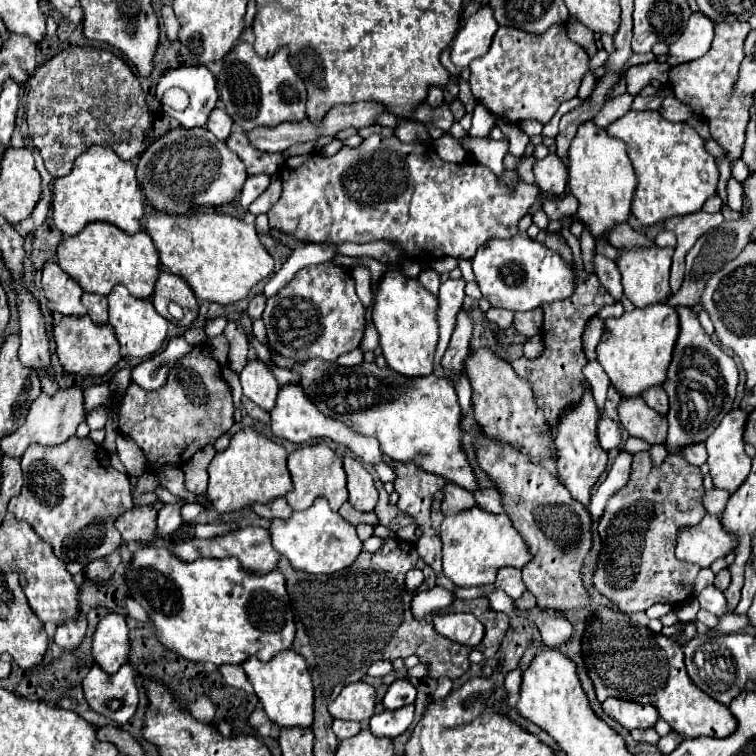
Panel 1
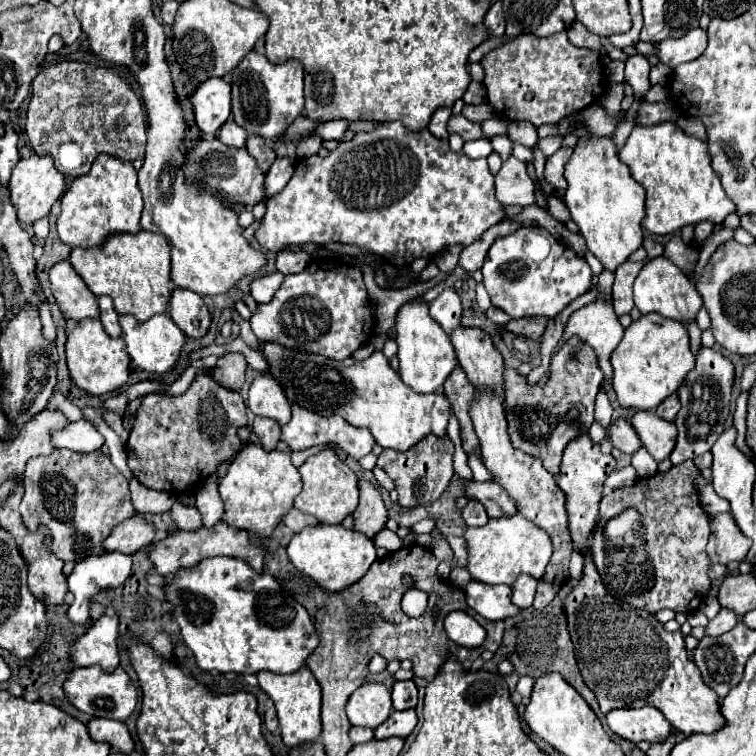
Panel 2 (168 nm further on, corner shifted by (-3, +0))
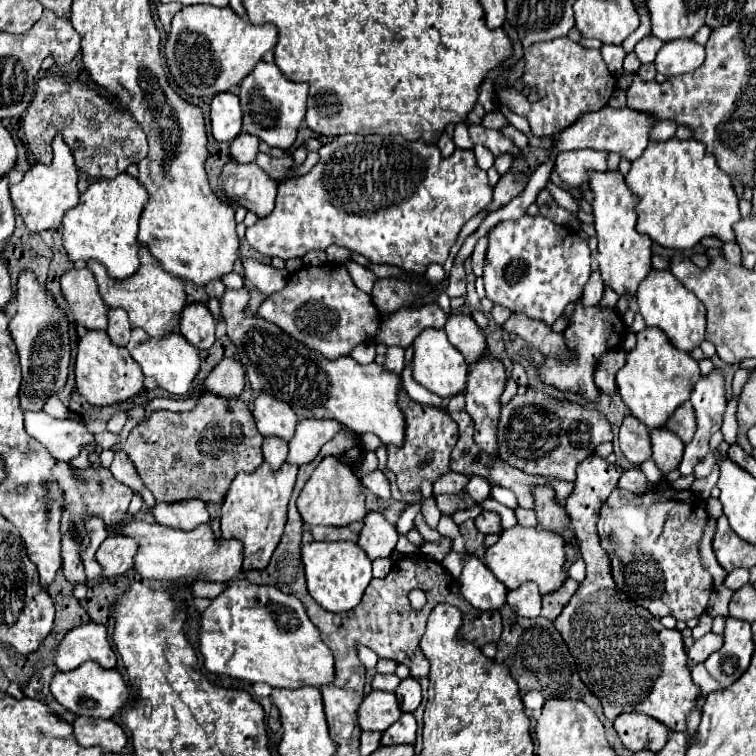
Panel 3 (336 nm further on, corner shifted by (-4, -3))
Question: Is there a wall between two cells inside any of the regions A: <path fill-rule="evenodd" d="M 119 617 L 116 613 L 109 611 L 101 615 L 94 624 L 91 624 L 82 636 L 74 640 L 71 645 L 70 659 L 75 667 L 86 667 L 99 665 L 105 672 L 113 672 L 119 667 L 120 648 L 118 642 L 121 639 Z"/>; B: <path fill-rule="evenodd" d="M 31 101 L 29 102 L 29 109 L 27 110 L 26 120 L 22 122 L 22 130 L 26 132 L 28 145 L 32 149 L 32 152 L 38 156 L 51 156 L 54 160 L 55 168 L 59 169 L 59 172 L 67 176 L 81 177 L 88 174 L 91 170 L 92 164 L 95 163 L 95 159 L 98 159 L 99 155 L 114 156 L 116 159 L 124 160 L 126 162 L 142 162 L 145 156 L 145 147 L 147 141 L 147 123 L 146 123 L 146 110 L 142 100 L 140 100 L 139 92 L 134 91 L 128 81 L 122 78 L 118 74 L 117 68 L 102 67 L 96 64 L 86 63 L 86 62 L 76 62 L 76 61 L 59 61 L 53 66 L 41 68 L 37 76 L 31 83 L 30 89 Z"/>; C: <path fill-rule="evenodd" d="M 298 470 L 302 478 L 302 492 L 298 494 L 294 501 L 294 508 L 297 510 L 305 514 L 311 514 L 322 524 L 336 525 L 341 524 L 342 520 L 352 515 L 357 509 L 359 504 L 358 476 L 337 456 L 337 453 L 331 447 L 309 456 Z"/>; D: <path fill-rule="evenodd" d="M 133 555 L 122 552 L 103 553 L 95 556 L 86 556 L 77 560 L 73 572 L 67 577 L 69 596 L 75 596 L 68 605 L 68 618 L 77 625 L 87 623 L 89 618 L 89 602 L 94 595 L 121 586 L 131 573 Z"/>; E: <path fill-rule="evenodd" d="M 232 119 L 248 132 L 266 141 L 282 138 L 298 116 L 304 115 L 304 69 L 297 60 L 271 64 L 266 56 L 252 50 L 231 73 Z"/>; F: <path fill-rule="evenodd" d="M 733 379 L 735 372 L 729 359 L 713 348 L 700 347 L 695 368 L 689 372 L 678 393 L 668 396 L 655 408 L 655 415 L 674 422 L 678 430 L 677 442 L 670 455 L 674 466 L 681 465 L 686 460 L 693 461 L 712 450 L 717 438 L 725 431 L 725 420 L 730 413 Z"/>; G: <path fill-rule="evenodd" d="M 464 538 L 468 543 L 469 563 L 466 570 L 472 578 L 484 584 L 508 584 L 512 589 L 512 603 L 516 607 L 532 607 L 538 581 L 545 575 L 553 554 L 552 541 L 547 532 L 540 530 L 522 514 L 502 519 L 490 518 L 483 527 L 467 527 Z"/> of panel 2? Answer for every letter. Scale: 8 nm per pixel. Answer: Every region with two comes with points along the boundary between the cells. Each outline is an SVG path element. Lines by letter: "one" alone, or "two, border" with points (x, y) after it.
A: one
B: one
C: one
D: one
E: one
F: two, border (677, 393), (676, 396), (680, 403), (680, 410), (675, 416), (674, 421)
G: two, border (537, 581), (530, 574), (522, 573), (510, 587)

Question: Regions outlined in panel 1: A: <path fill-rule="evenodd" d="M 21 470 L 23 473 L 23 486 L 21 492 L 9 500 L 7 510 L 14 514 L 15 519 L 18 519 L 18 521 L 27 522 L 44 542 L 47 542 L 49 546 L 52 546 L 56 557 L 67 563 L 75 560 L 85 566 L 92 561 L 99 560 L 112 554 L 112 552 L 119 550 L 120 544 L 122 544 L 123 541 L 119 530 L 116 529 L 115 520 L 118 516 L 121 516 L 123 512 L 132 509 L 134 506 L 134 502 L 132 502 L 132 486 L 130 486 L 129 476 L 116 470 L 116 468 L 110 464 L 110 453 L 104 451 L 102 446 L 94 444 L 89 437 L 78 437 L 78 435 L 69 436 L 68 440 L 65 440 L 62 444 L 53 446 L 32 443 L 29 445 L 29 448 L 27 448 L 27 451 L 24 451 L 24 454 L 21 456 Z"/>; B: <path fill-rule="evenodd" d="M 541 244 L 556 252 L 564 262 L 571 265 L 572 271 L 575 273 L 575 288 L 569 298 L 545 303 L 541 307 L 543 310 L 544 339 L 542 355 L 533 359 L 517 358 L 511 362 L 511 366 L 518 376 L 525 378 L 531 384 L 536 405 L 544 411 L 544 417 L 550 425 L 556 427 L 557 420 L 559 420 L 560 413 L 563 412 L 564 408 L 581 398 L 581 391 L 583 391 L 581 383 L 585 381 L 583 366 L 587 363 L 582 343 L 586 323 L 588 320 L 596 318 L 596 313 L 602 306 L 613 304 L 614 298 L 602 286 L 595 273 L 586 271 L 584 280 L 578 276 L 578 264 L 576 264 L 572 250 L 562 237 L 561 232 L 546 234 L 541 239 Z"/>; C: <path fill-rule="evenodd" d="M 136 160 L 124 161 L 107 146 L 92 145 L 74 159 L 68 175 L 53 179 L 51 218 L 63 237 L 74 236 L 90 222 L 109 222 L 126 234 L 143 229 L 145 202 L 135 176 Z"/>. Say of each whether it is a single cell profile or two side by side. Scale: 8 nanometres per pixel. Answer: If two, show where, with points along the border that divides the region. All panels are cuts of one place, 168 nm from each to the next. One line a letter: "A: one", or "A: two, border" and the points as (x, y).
A: one
B: one
C: one

